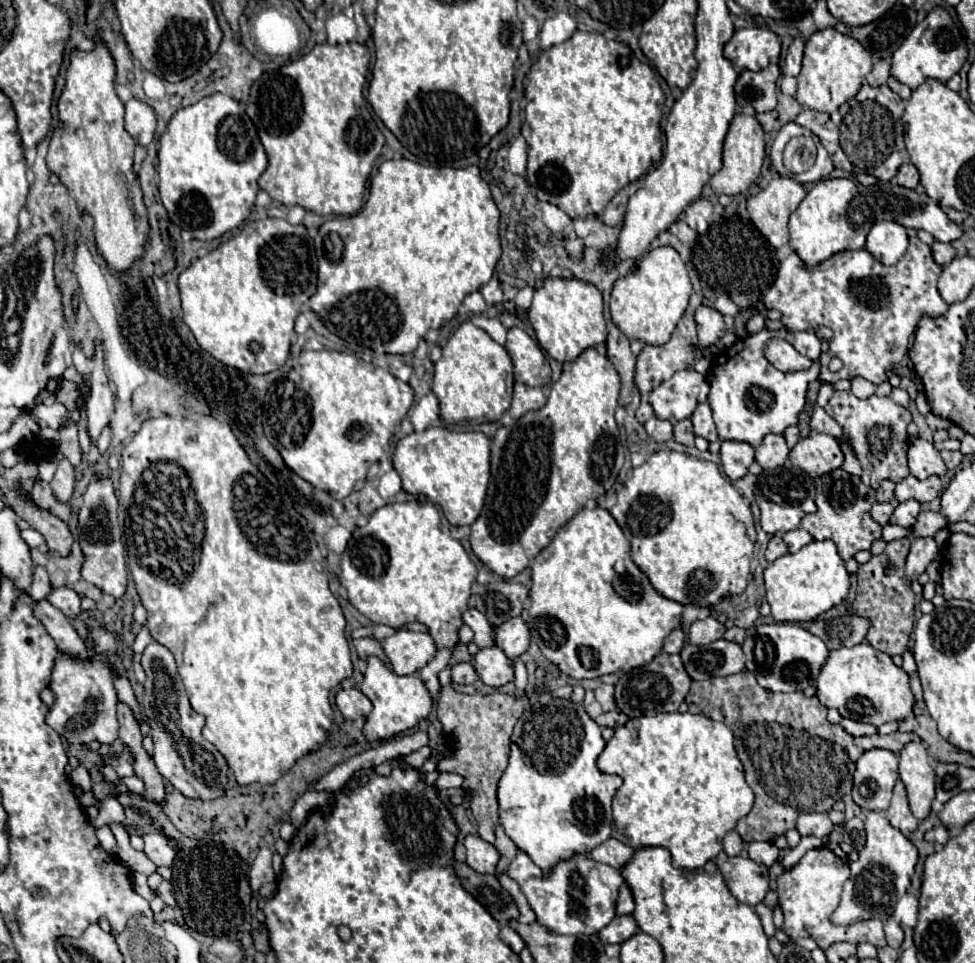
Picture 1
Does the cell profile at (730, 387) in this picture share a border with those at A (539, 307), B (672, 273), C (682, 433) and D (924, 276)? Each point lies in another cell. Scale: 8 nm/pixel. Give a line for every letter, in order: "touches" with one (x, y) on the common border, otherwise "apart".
A: apart
B: apart
C: apart
D: touches (793, 331)

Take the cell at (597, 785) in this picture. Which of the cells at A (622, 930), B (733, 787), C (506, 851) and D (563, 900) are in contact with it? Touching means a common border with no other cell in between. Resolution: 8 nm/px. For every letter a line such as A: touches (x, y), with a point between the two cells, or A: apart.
A: apart
B: touches (616, 789)
C: touches (509, 836)
D: touches (555, 866)

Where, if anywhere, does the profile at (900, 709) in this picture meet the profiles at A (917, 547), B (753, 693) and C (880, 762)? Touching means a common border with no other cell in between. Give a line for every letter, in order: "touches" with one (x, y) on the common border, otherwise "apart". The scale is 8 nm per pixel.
A: apart
B: touches (821, 702)
C: apart

